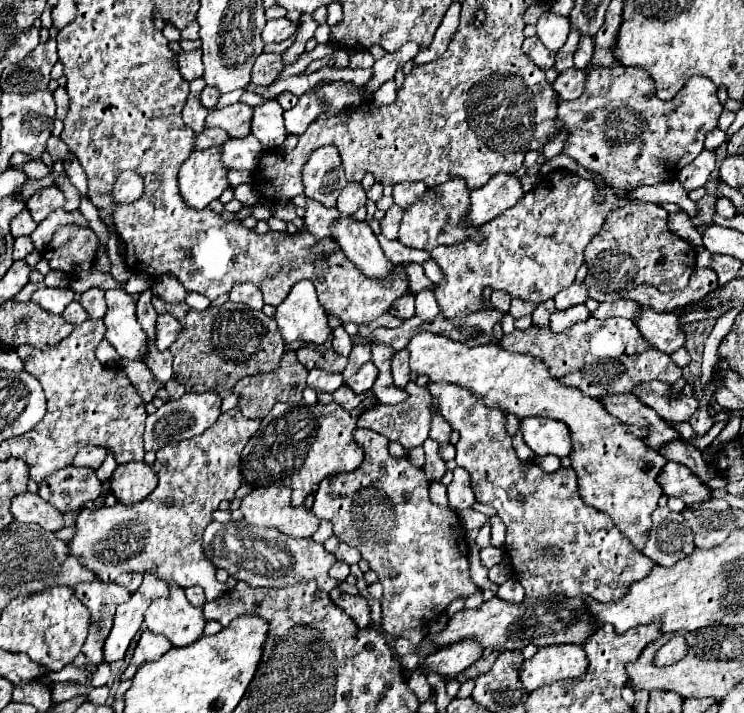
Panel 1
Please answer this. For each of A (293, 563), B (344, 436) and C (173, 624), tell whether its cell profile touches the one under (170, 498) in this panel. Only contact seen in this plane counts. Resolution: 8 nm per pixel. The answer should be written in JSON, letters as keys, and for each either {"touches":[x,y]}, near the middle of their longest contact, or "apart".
{"A":{"touches":[203,547]},"B":{"touches":[243,449]},"C":{"touches":[177,585]}}

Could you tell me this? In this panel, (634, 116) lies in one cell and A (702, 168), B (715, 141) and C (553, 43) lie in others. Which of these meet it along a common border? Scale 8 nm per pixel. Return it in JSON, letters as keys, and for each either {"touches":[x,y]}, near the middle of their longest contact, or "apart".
{"A":{"touches":[689,163]},"B":{"touches":[706,134]},"C":"apart"}

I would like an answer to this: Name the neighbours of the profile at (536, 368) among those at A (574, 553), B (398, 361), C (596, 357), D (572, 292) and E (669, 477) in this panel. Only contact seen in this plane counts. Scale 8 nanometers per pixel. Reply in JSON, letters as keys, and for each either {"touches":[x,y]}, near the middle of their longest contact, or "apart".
{"A":{"touches":[603,513]},"B":{"touches":[408,359]},"C":{"touches":[549,371]},"D":"apart","E":{"touches":[657,478]}}

